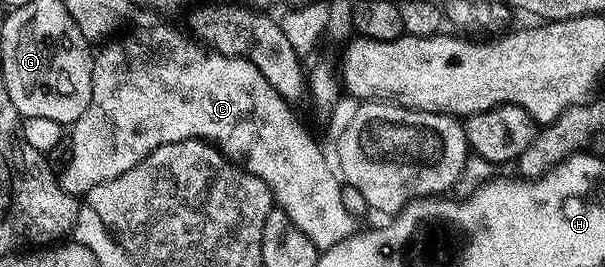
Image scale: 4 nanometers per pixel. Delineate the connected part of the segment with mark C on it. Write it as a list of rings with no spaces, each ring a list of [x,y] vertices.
[[[140,28],[121,40],[116,39],[109,39],[103,45],[105,48],[95,53],[90,102],[76,123],[71,125],[72,157],[64,173],[61,171],[58,176],[65,190],[87,194],[94,190],[94,186],[110,182],[110,178],[118,178],[118,174],[126,174],[130,166],[138,166],[138,162],[158,150],[158,146],[170,146],[183,140],[202,140],[217,148],[233,164],[266,182],[275,207],[286,213],[290,222],[294,222],[294,226],[314,242],[317,250],[332,248],[357,231],[357,217],[342,206],[341,177],[331,163],[328,165],[324,161],[323,150],[296,117],[292,109],[295,107],[278,94],[270,82],[266,82],[262,70],[258,70],[251,60],[209,50],[191,35],[183,36],[172,28]]]

